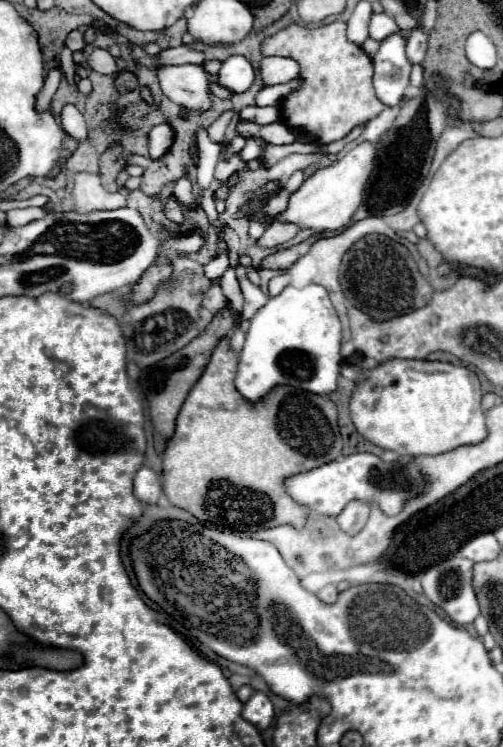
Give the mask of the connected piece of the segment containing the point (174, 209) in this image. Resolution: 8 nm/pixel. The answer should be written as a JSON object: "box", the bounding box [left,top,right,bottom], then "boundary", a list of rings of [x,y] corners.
{"box":[165,196,185,224],"boundary":[[[171,196],[169,200],[167,200],[167,204],[165,204],[165,216],[171,220],[171,222],[175,222],[175,224],[181,224],[185,218],[183,218],[183,214],[181,214],[181,210],[179,210],[179,204],[177,204],[177,200]]]}

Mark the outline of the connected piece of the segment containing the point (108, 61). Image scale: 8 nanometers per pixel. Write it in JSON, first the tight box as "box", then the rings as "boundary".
{"box":[87,48,117,74],"boundary":[[[95,48],[89,54],[87,64],[89,64],[89,68],[93,68],[99,74],[113,74],[117,70],[115,68],[115,58],[107,50],[101,50],[101,48]]]}

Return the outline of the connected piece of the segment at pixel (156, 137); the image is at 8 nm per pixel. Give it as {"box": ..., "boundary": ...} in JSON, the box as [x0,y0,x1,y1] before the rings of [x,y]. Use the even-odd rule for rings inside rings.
{"box":[149,124,175,160],"boundary":[[[159,124],[149,132],[149,154],[153,160],[161,160],[173,146],[175,130],[171,124]]]}

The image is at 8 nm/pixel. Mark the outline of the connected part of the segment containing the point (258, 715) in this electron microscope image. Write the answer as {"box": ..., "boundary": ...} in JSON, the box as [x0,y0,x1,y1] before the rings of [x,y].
{"box":[243,692,275,730],"boundary":[[[255,692],[245,704],[243,704],[243,718],[257,726],[259,730],[267,730],[269,724],[275,718],[273,704],[263,692]]]}

